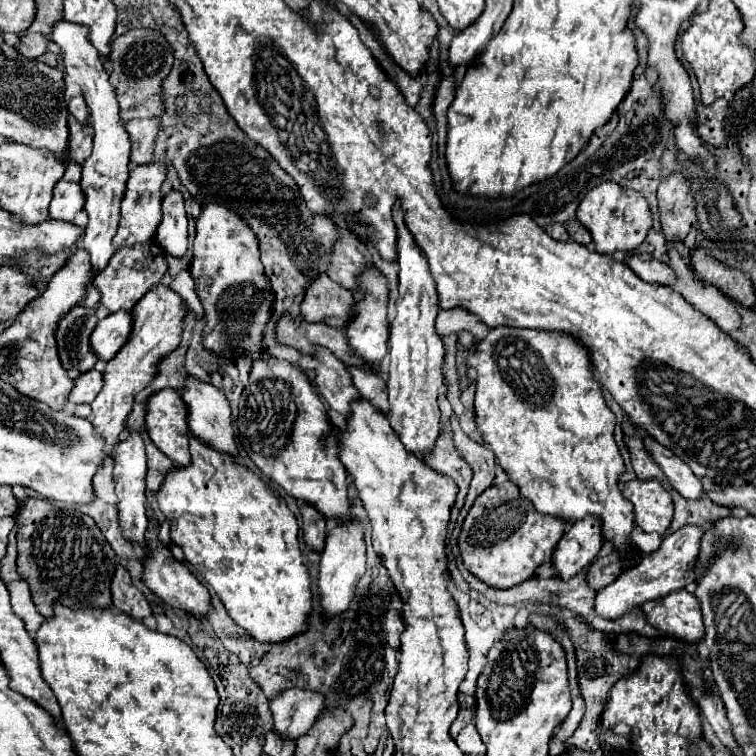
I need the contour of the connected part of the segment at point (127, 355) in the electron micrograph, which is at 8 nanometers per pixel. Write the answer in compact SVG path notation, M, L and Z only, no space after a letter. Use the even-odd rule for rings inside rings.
M157 285L151 289L141 301L133 307L133 329L127 339L127 343L117 351L117 355L105 365L103 371L103 389L91 403L91 423L99 437L105 439L105 445L115 445L119 441L119 435L125 427L125 419L131 411L133 395L139 393L153 377L155 377L155 365L157 361L173 351L181 341L181 321L185 315L185 307L181 297L169 287L169 285Z

